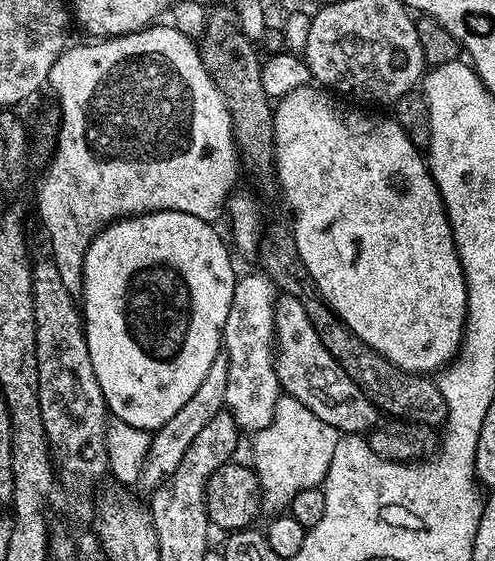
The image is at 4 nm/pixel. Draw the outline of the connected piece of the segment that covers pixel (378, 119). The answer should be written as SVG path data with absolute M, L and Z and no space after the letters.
M308 84L289 92L283 98L278 99L273 106L277 186L280 191L283 189L283 198L287 201L292 216L295 217L293 233L297 252L301 252L301 260L305 260L305 268L309 268L309 276L313 276L315 287L322 294L327 305L357 337L365 340L369 348L385 356L385 360L397 364L397 368L414 374L431 376L442 370L458 354L459 345L463 342L463 329L467 319L467 285L459 253L451 235L447 210L443 207L439 189L431 178L431 171L420 147L415 146L409 140L409 136L405 136L403 129L395 123L394 117L382 118L379 114L366 114L365 111L354 110L345 103L347 102L340 100L334 93L318 85Z

